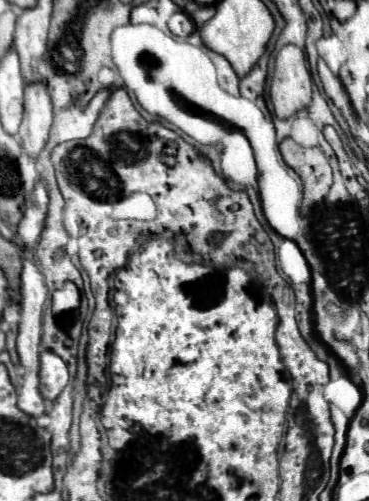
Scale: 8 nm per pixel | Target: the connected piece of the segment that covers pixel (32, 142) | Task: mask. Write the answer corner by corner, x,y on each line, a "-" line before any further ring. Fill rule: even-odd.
35,81
25,85
25,115
19,129
19,137
23,141
23,149
37,157
49,137
53,105
47,93
45,83

